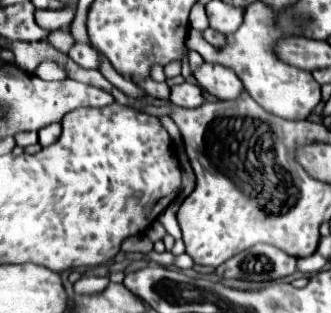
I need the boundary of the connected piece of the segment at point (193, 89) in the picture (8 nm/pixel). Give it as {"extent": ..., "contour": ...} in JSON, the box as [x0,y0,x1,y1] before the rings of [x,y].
{"extent":[170,84,204,108],"contour":[[[178,84],[178,86],[172,86],[170,88],[170,102],[176,104],[176,106],[182,106],[182,108],[198,108],[204,104],[204,98],[202,98],[202,90],[196,86],[196,84]]]}

